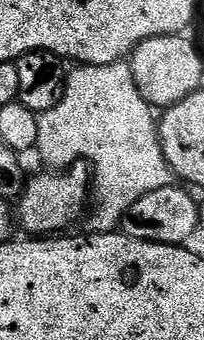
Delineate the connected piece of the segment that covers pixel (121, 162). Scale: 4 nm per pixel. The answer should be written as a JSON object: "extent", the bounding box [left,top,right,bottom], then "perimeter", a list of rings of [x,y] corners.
{"extent":[36,61,175,233],"perimeter":[[[125,61],[103,66],[79,65],[71,69],[66,80],[66,91],[56,108],[38,115],[40,136],[36,154],[50,165],[47,167],[65,168],[85,160],[92,171],[92,205],[85,219],[85,229],[89,233],[115,233],[140,196],[148,196],[148,192],[175,185],[175,172],[168,164],[160,144],[158,123],[155,107],[148,105],[144,96],[140,96],[140,88],[136,88],[136,80]]]}

